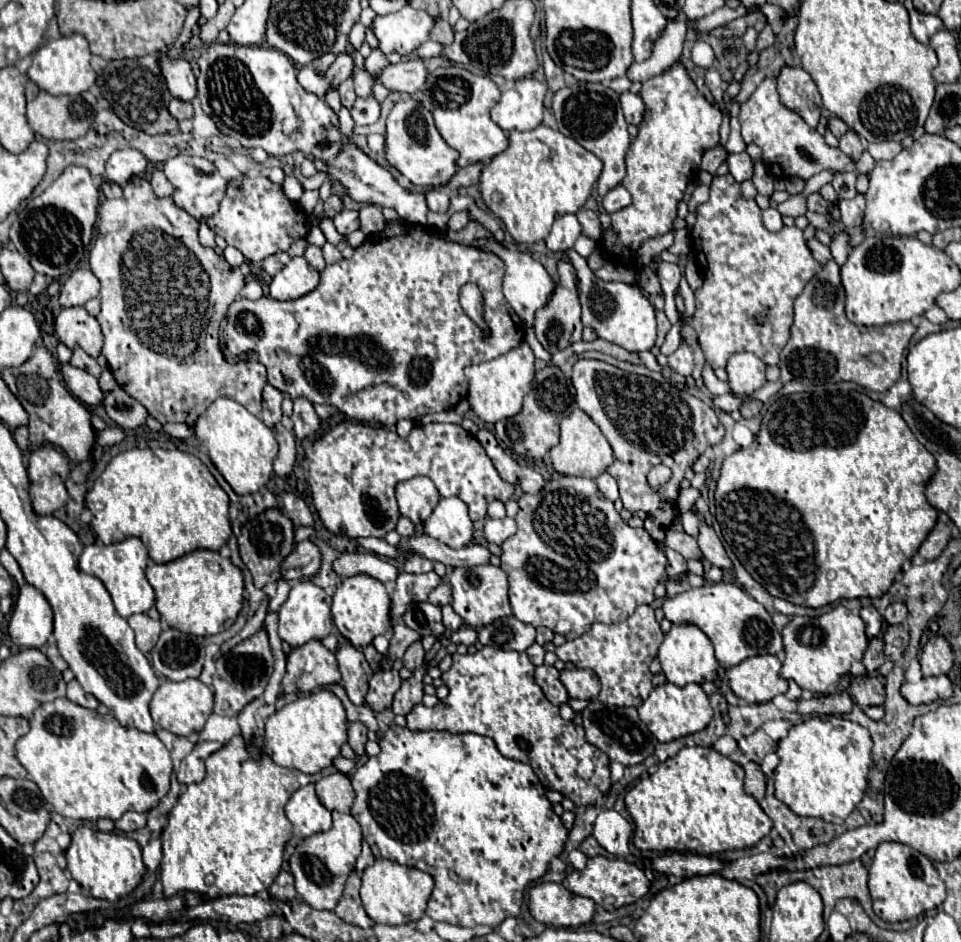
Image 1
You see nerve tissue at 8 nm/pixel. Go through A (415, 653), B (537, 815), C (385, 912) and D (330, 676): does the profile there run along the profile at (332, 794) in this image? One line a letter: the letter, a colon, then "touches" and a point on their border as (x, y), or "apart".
A: apart
B: touches (354, 792)
C: apart
D: apart

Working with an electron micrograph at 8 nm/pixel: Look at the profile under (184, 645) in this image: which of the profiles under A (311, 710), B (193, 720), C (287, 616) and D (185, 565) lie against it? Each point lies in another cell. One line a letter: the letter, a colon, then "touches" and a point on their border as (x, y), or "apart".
A: apart
B: touches (180, 681)
C: apart
D: touches (183, 632)

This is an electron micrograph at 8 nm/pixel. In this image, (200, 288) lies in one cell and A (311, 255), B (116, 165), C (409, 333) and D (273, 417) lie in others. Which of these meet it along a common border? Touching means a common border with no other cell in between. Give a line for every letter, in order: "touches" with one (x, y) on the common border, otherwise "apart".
A: apart
B: touches (130, 179)
C: touches (244, 359)
D: touches (261, 399)

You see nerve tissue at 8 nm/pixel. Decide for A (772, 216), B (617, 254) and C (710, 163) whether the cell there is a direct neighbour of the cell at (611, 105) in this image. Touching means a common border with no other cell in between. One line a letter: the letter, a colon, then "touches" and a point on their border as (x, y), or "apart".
A: apart
B: touches (625, 161)
C: apart

